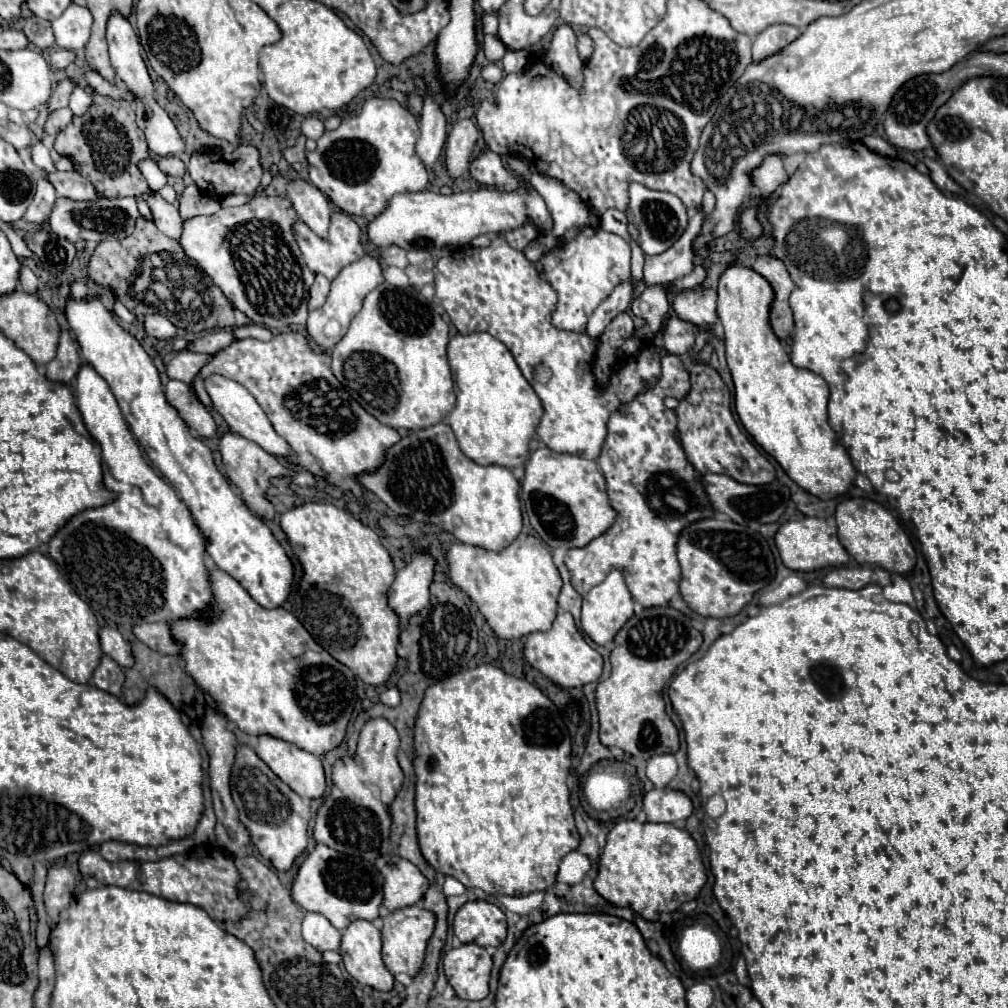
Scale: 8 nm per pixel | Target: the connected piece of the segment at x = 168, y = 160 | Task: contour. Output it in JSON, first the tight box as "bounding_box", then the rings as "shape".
{"bounding_box":[159,156,185,176],"shape":[[[165,156],[159,160],[159,168],[167,174],[167,176],[183,176],[185,174],[185,164],[181,158],[177,156]]]}

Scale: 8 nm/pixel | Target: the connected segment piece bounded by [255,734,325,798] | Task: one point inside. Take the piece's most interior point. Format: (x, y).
(302, 771)

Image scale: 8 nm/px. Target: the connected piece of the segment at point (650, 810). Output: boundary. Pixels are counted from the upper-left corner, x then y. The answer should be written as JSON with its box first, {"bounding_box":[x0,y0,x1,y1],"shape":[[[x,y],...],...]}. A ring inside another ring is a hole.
{"bounding_box":[643,786,693,822],"shape":[[[665,786],[665,788],[653,788],[643,796],[643,812],[647,814],[647,822],[677,822],[691,816],[693,804],[683,792],[677,792]]]}

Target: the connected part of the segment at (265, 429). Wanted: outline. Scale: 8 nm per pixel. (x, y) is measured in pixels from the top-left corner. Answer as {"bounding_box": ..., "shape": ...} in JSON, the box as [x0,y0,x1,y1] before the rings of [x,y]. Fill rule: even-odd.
{"bounding_box":[205,374,293,460],"shape":[[[215,374],[215,376],[209,376],[209,378],[205,380],[205,388],[207,388],[207,392],[209,392],[211,400],[213,400],[215,410],[225,418],[225,422],[229,424],[229,428],[231,428],[235,434],[239,434],[239,436],[243,436],[243,438],[259,444],[265,452],[269,452],[269,454],[275,456],[275,458],[281,458],[281,460],[283,460],[283,458],[289,458],[289,456],[293,454],[289,442],[287,442],[285,438],[281,438],[281,436],[273,430],[267,414],[261,410],[261,406],[257,404],[257,400],[255,400],[241,384],[237,384],[237,382],[233,382],[233,380],[229,380],[229,378],[223,378],[223,376]]]}

